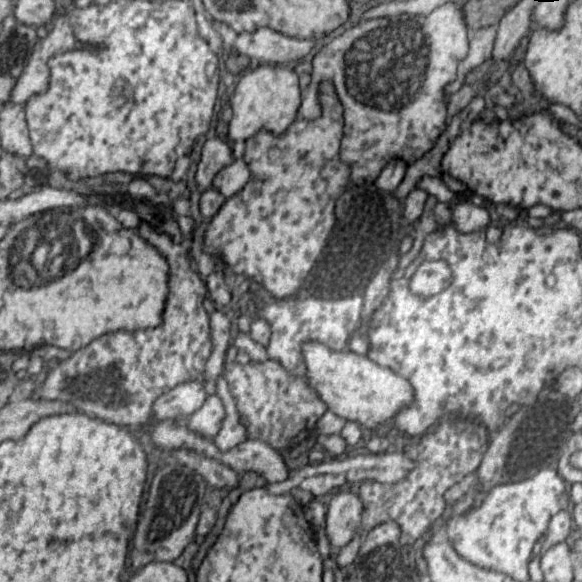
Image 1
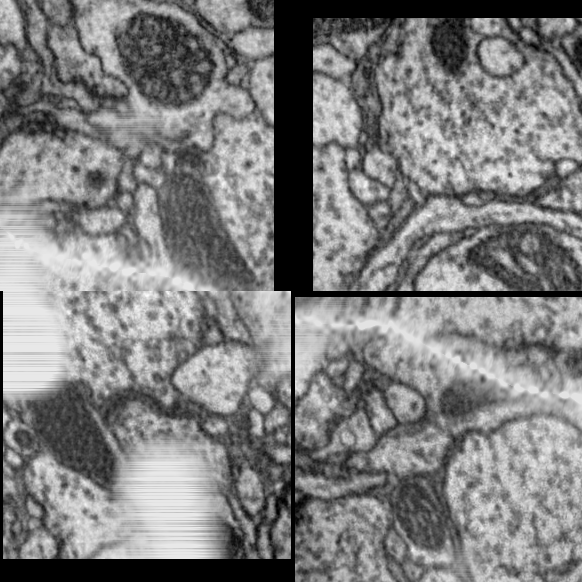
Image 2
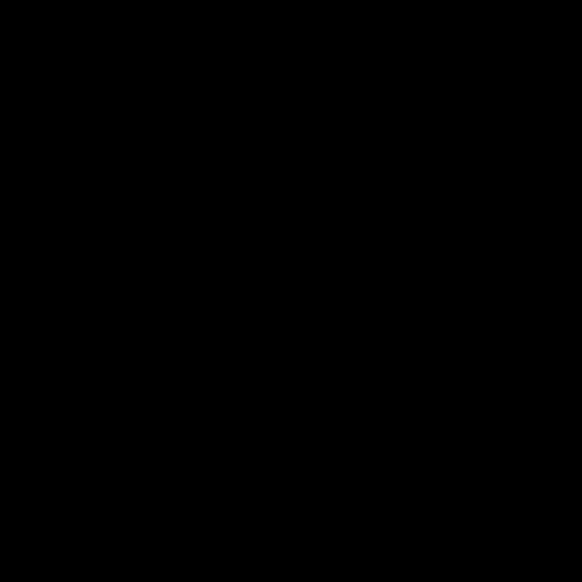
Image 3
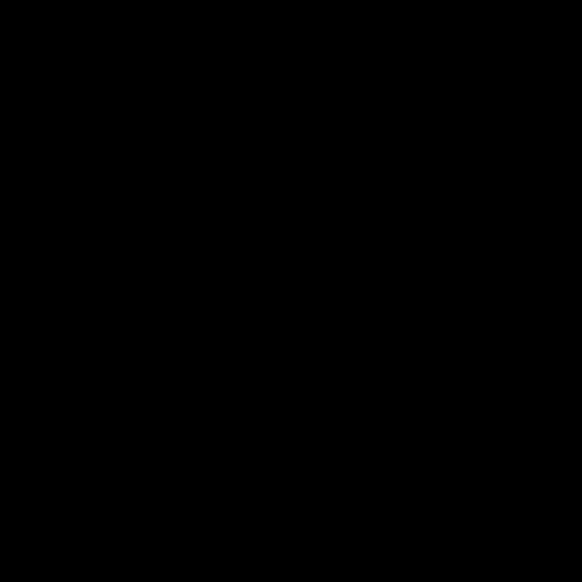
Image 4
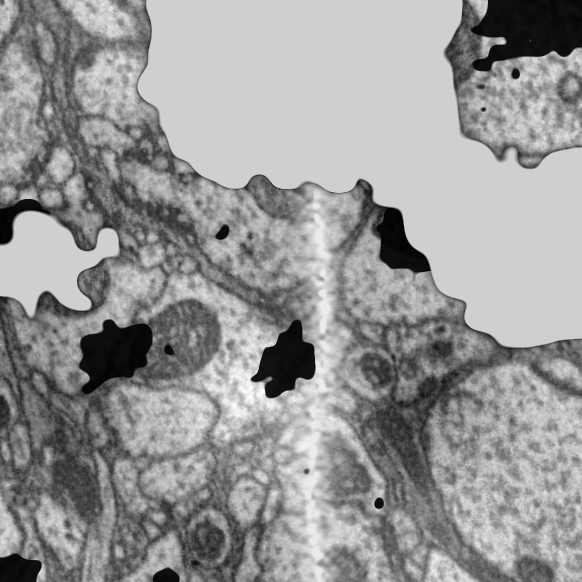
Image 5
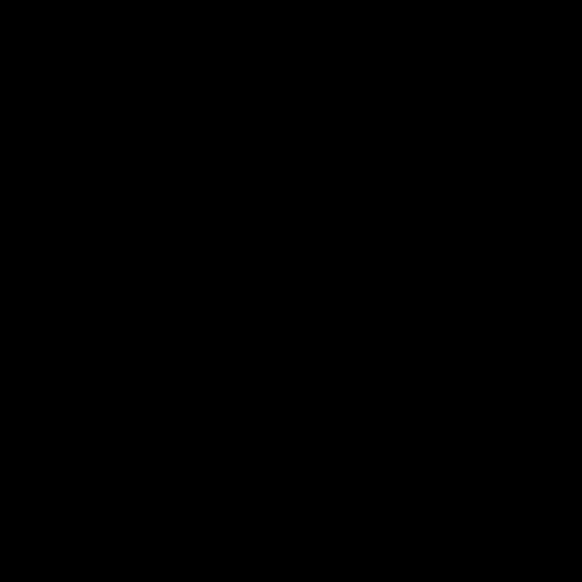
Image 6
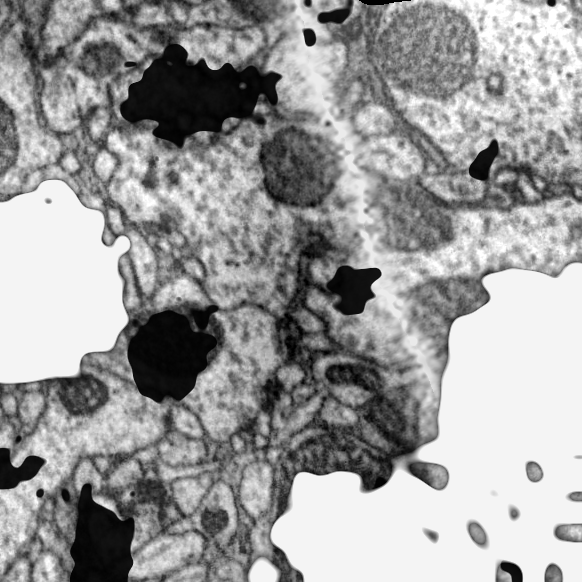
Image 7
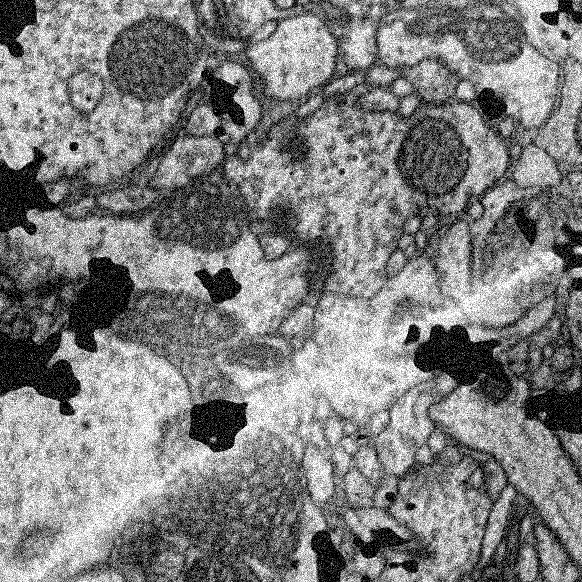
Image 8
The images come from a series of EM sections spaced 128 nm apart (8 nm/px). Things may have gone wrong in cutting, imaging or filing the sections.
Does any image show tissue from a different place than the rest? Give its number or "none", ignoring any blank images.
none

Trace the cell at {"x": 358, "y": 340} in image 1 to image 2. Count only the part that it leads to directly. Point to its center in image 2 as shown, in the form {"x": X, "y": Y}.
{"x": 212, "y": 335}

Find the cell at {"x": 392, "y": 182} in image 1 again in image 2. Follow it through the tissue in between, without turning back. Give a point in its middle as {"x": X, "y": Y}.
{"x": 151, "y": 157}

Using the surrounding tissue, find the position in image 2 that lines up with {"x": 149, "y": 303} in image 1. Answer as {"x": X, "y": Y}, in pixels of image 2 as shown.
{"x": 426, "y": 306}

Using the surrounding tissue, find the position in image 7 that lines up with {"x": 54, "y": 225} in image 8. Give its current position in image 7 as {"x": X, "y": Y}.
{"x": 532, "y": 220}

